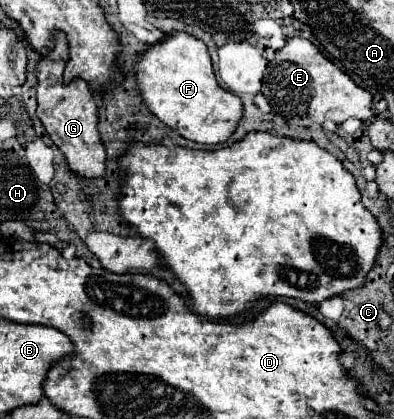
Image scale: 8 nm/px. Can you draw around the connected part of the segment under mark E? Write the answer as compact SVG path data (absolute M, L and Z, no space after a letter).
M299 36L289 38L287 44L275 52L275 60L271 60L265 68L261 92L269 98L271 112L285 118L287 124L295 126L321 126L325 120L341 124L347 118L369 120L373 116L373 96L367 90L359 88L331 60L327 60L315 44Z

